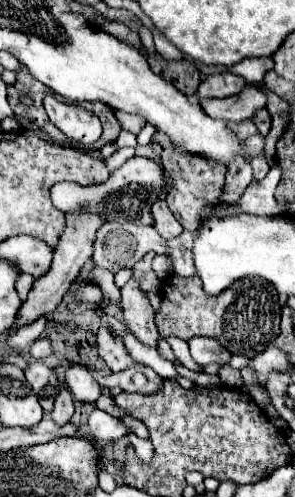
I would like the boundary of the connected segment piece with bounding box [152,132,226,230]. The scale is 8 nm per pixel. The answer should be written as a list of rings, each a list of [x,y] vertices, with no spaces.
[[[156,132],[152,140],[162,146],[162,166],[164,168],[178,168],[178,170],[172,172],[172,176],[174,176],[174,188],[166,196],[168,208],[172,210],[172,214],[176,216],[176,220],[186,230],[198,230],[200,222],[202,222],[204,208],[212,206],[212,204],[216,204],[220,200],[220,192],[222,192],[222,186],[224,186],[226,166],[218,164],[214,160],[208,160],[204,156],[190,154],[182,146],[176,148],[176,144],[172,144],[170,138],[164,132]]]

